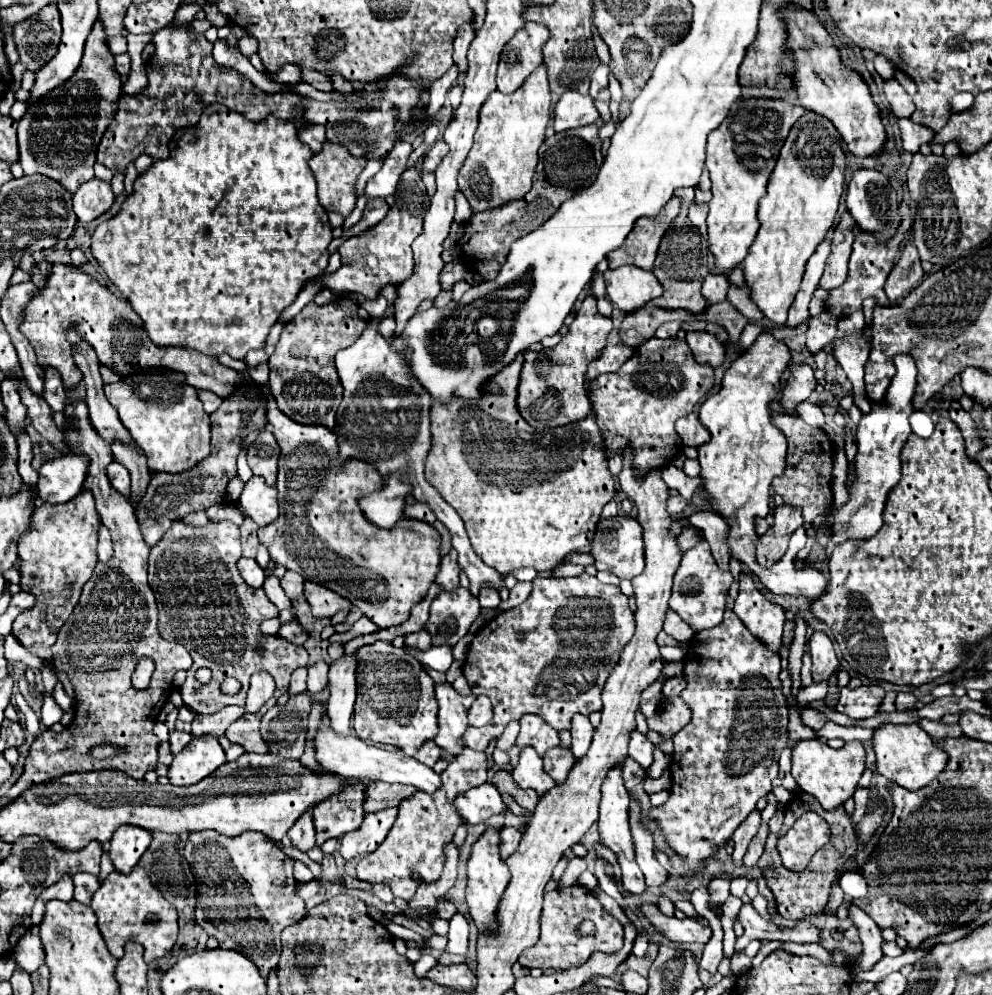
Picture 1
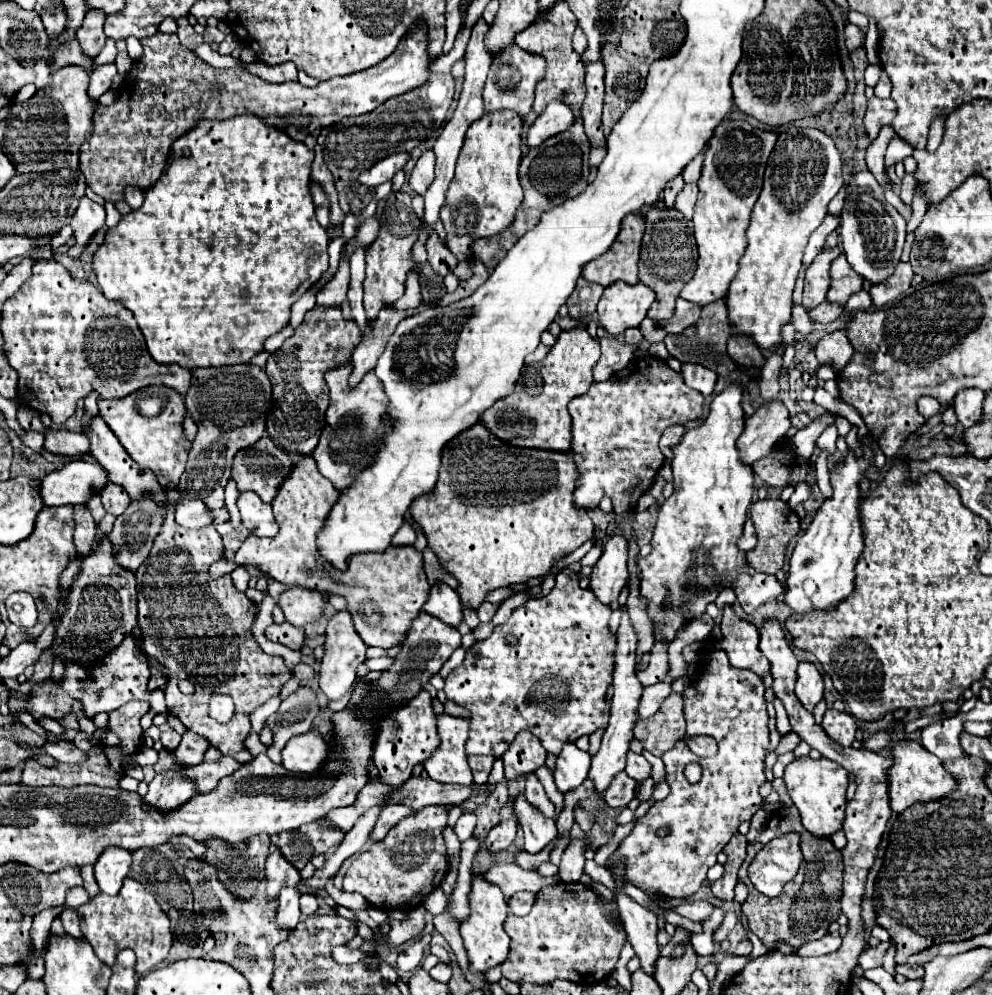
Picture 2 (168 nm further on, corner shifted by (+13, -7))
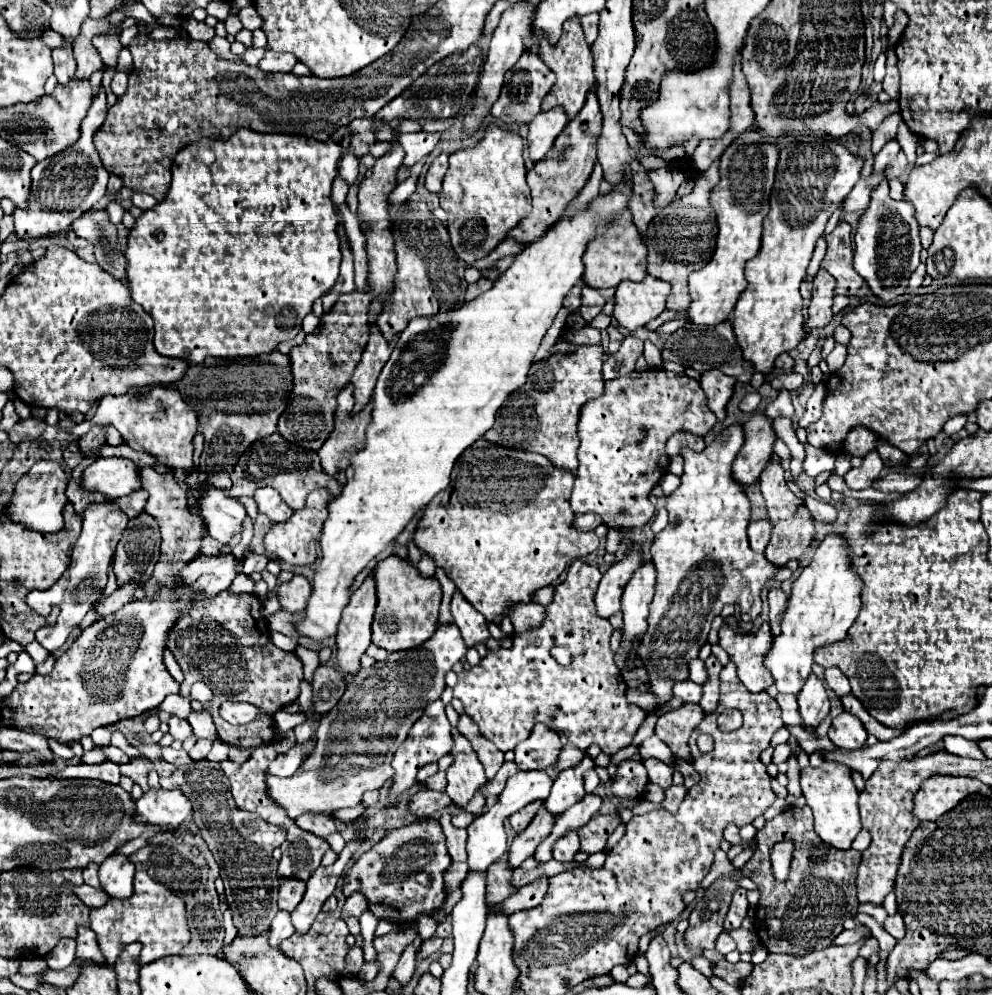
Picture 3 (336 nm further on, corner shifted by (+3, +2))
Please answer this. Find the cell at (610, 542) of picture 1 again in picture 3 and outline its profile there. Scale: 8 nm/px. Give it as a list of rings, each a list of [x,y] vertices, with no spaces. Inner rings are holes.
[[[634,545],[632,551],[622,559],[620,563],[612,565],[604,575],[602,581],[594,593],[596,601],[596,613],[602,619],[610,619],[614,613],[620,611],[620,597],[624,591],[624,583],[628,583],[628,575],[636,571],[636,567],[642,563],[640,559],[640,547]]]

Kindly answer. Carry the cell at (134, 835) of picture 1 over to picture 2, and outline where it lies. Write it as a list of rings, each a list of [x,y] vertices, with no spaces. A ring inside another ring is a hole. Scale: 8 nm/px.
[[[106,848],[94,864],[94,876],[104,894],[114,896],[122,888],[132,862],[132,852],[126,848]]]

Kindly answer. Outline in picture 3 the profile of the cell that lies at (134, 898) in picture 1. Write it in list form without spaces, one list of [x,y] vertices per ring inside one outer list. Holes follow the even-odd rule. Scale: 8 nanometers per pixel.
[[[138,871],[134,877],[134,895],[128,899],[108,899],[108,903],[100,909],[90,911],[92,931],[96,933],[98,945],[108,961],[114,965],[120,951],[134,943],[142,943],[140,965],[156,961],[166,955],[180,955],[180,951],[190,941],[190,929],[186,921],[186,905],[184,901],[172,893],[166,885],[152,881],[144,871]]]

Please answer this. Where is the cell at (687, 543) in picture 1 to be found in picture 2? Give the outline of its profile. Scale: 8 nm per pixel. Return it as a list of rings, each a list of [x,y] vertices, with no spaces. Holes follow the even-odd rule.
[[[740,382],[726,384],[712,400],[706,420],[698,428],[686,430],[682,440],[674,446],[674,494],[658,510],[652,552],[640,560],[640,592],[648,600],[654,624],[664,626],[660,630],[656,628],[656,636],[668,642],[670,636],[676,636],[684,620],[702,616],[707,605],[715,601],[714,586],[734,588],[738,602],[748,614],[768,600],[782,596],[782,584],[776,576],[754,572],[754,568],[746,564],[744,552],[736,546],[754,494],[754,470],[750,464],[742,462],[736,446],[744,428],[742,398],[744,386]],[[708,562],[712,578],[708,578]],[[668,590],[677,613],[664,612],[664,596]]]

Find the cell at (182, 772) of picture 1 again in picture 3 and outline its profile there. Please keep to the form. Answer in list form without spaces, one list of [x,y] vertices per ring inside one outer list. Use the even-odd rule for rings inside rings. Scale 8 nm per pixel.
[[[150,789],[136,801],[134,819],[140,823],[164,827],[162,833],[176,831],[190,817],[192,817],[192,805],[180,789],[174,791]]]

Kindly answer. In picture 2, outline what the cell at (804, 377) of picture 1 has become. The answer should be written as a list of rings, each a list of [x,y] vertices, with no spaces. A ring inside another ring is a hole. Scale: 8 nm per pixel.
[[[782,400],[764,402],[750,418],[746,418],[746,428],[738,438],[742,460],[752,464],[766,456],[766,452],[788,434],[790,426],[790,412]]]

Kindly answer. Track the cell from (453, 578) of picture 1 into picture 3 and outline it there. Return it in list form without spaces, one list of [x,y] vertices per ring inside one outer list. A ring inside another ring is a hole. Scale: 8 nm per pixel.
[[[458,591],[454,593],[454,599],[450,603],[450,611],[454,615],[454,623],[460,629],[466,647],[476,647],[478,643],[488,641],[490,631],[488,631],[486,619],[470,603],[466,603]]]

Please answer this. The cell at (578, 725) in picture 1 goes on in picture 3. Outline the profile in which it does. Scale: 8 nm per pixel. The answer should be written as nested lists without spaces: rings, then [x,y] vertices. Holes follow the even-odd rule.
[[[586,755],[580,765],[576,767],[570,767],[570,769],[564,769],[558,779],[554,781],[552,785],[552,791],[550,791],[550,797],[544,801],[544,807],[548,809],[548,813],[556,819],[560,817],[568,807],[572,807],[574,803],[582,801],[586,791],[584,791],[584,771],[592,769],[594,767],[594,761]]]

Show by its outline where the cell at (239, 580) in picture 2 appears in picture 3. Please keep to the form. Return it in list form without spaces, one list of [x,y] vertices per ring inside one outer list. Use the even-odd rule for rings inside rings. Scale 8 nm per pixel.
[[[248,551],[246,553],[246,559],[244,559],[244,573],[246,575],[250,575],[250,573],[254,573],[254,571],[264,571],[266,569],[266,563],[270,561],[270,557],[268,555],[260,555],[260,553],[256,553],[256,551]]]

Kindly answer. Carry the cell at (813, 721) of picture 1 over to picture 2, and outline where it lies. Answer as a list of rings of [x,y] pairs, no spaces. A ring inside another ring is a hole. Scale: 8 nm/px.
[[[796,732],[784,734],[784,736],[780,738],[780,744],[778,744],[778,754],[784,754],[784,752],[788,752],[788,750],[794,750],[800,742],[802,742],[802,738],[800,738]]]

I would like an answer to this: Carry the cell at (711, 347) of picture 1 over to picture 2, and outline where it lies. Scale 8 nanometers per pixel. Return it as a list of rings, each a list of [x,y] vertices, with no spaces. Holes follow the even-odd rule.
[[[686,362],[682,364],[682,378],[684,382],[702,392],[704,396],[708,396],[714,390],[714,382],[716,382],[716,372],[710,368],[704,368],[702,364],[694,364],[694,362]]]

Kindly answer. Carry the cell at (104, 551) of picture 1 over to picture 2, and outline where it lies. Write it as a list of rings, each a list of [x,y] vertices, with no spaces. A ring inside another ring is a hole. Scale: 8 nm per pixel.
[[[78,506],[78,508],[74,510],[74,520],[76,520],[76,532],[74,532],[76,550],[78,550],[82,556],[88,556],[90,550],[92,550],[94,536],[96,536],[94,518],[90,516],[90,512],[86,512],[86,508]]]

